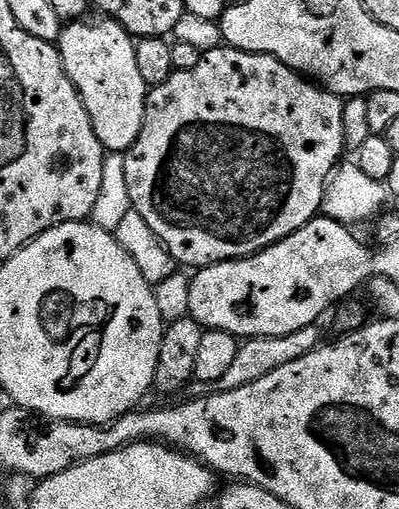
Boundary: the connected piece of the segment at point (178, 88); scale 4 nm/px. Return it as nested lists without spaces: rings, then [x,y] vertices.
[[[230,48],[206,51],[202,60],[197,64],[197,68],[176,70],[174,73],[171,73],[169,78],[161,85],[150,87],[147,95],[147,107],[145,108],[145,120],[141,124],[141,136],[137,136],[133,148],[126,151],[124,160],[125,177],[129,188],[129,200],[131,201],[132,211],[139,214],[141,220],[145,220],[145,224],[149,224],[149,228],[153,228],[153,232],[157,232],[157,236],[165,244],[165,248],[168,252],[175,257],[176,263],[178,263],[180,267],[195,266],[194,268],[202,268],[204,266],[212,266],[218,262],[232,262],[235,258],[248,258],[250,254],[256,254],[265,248],[269,248],[273,244],[277,244],[281,240],[285,240],[293,232],[305,228],[305,224],[309,224],[313,219],[320,217],[327,182],[331,179],[331,174],[335,171],[336,166],[340,165],[341,159],[344,157],[342,154],[345,154],[345,112],[343,111],[343,104],[344,99],[340,97],[340,95],[332,94],[330,90],[324,90],[322,86],[304,78],[302,74],[291,70],[285,64],[281,64],[281,60],[277,60],[268,54],[250,54],[244,50],[233,50]]]

